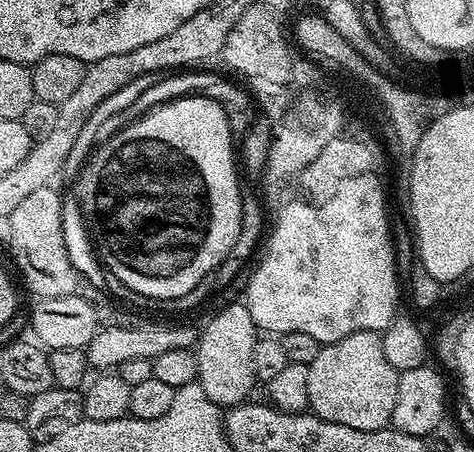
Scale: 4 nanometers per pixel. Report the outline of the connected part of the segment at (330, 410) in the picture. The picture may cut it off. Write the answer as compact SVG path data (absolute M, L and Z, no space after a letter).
M356 331L334 343L322 346L319 357L307 367L308 410L329 423L347 425L360 431L384 431L393 422L399 372L383 354L383 341L376 331Z

